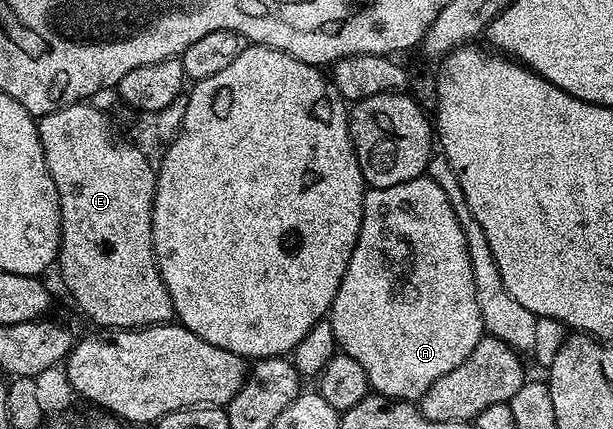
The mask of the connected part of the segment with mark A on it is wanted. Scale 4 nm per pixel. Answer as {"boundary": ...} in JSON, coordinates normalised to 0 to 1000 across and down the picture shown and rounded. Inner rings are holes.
{"boundary":[[[698,413],[654,422],[654,431],[633,436],[607,436],[592,450],[592,503],[589,534],[582,552],[582,571],[569,599],[569,618],[563,627],[563,646],[550,674],[550,692],[543,692],[537,727],[540,765],[546,779],[546,797],[558,825],[576,832],[589,860],[595,860],[595,879],[602,879],[605,911],[613,923],[626,921],[631,935],[682,935],[726,869],[746,860],[778,814],[778,804],[791,786],[785,720],[778,720],[778,674],[772,674],[772,618],[765,608],[765,580],[759,562],[759,543],[752,543],[752,524],[746,515],[746,497],[739,497],[739,478],[732,478],[732,459],[711,422]]]}

